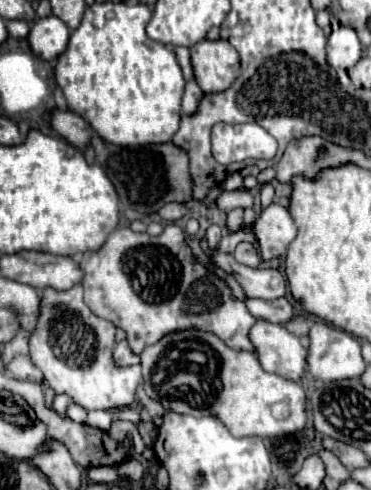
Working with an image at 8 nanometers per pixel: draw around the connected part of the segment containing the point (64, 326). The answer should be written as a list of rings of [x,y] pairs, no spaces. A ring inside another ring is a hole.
[[[77,284],[67,292],[45,290],[41,300],[41,318],[37,322],[37,330],[29,340],[31,360],[43,372],[45,382],[55,390],[55,394],[69,394],[79,406],[85,410],[109,410],[109,408],[123,408],[131,406],[135,400],[137,382],[143,382],[140,364],[129,368],[115,368],[113,366],[113,352],[115,346],[115,326],[103,318],[97,318],[89,306],[83,302],[83,286]]]

